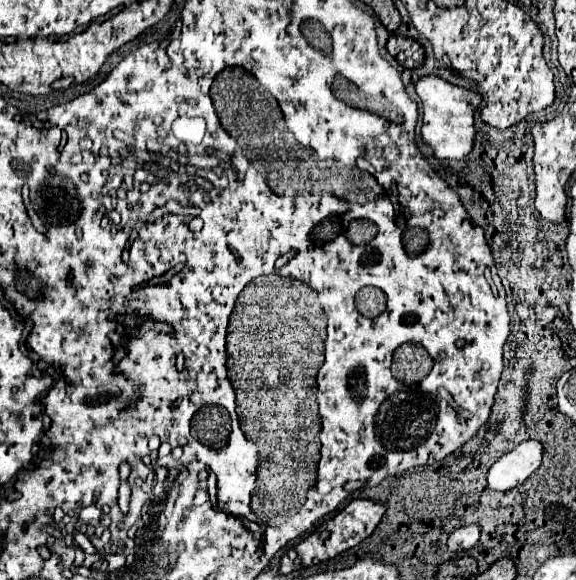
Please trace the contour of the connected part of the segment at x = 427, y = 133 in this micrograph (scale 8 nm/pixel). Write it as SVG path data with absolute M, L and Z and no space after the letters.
M435 75L421 77L415 83L415 91L423 103L421 137L433 149L433 155L439 159L463 159L463 157L467 157L471 147L473 147L473 137L475 137L473 113L481 103L481 95L471 91L471 89L457 87L441 77L435 77Z

